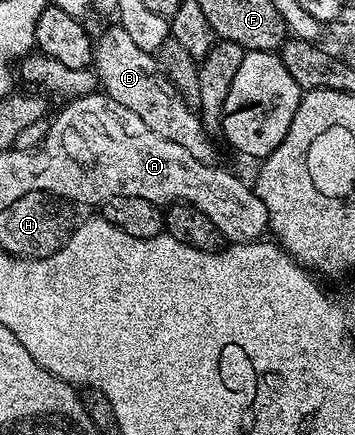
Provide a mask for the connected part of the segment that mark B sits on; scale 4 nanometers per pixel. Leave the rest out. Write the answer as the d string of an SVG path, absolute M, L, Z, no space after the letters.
M112 26L101 34L100 40L94 44L94 71L103 95L114 98L126 110L134 110L154 134L162 134L162 138L170 138L170 142L178 142L178 146L186 146L198 162L216 164L216 148L212 145L213 137L204 131L204 123L200 120L199 111L187 104L178 94L178 90L164 75L157 57L146 50L138 50L138 45L118 26Z

